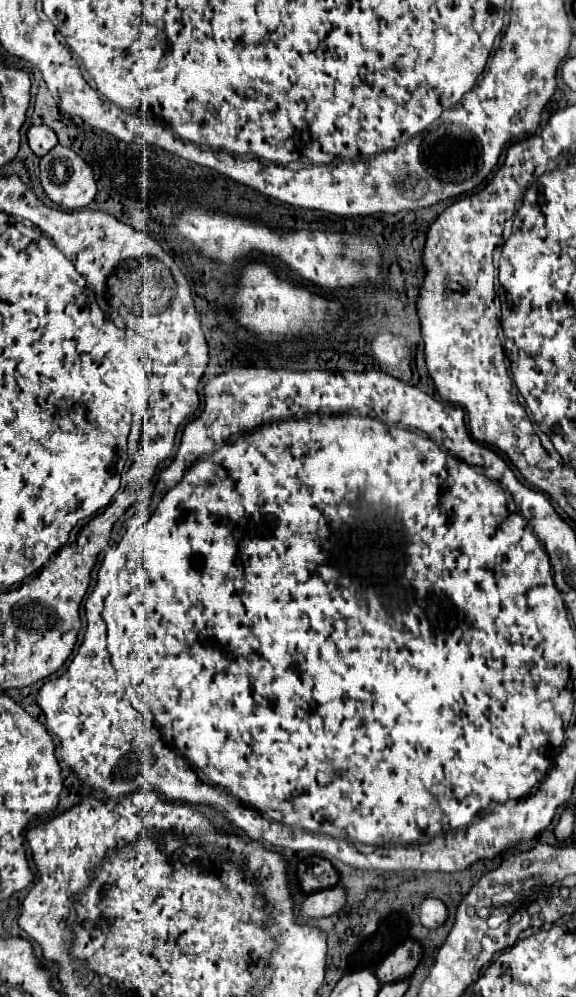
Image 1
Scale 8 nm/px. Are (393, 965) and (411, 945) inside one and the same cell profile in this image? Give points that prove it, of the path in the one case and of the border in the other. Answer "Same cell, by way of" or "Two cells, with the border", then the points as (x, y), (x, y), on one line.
Same cell, by way of (403, 954)

